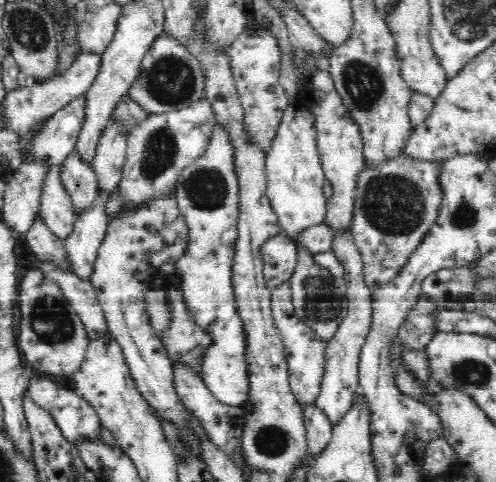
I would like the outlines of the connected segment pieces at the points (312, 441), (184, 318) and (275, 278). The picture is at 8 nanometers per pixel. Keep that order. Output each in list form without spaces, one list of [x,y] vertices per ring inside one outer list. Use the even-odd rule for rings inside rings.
[[[304,404],[301,408],[305,416],[309,455],[317,458],[328,447],[333,434],[333,426],[326,414],[315,404]]]
[[[176,283],[169,286],[166,293],[171,306],[171,323],[161,334],[161,341],[172,362],[187,364],[202,378],[202,358],[212,344],[212,337],[194,321]]]
[[[272,236],[260,248],[265,268],[264,279],[268,289],[286,284],[296,270],[300,248],[288,236]]]

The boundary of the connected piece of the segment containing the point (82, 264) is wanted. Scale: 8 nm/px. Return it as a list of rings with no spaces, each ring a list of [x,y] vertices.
[[[99,192],[97,200],[82,214],[75,216],[73,231],[64,239],[69,270],[82,280],[90,281],[98,250],[107,233],[109,217],[105,211],[110,192]]]

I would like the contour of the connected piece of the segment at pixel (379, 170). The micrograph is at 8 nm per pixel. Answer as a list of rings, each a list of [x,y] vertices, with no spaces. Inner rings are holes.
[[[400,152],[393,160],[370,167],[364,164],[362,172],[356,180],[356,198],[354,198],[354,218],[350,226],[351,235],[355,245],[364,260],[365,283],[372,290],[378,290],[384,284],[390,283],[398,276],[398,272],[408,263],[412,252],[422,244],[424,236],[430,232],[432,224],[438,218],[440,206],[442,206],[442,189],[438,176],[442,172],[442,165],[427,160],[414,160]]]

